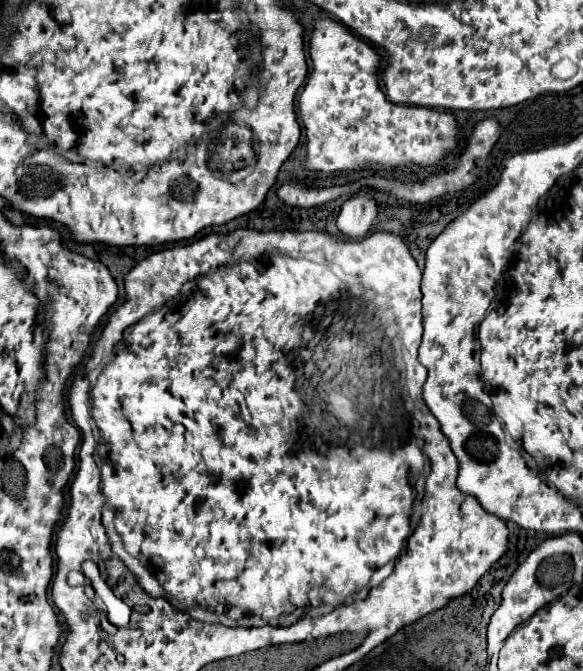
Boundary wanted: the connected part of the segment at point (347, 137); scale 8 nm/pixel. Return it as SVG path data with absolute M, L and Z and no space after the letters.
M316 18L312 22L312 34L310 34L310 60L312 60L312 74L298 98L298 108L300 108L300 118L306 126L308 142L306 152L306 162L304 162L304 168L306 170L314 170L314 172L344 172L344 170L364 170L372 164L380 164L384 168L404 168L404 166L410 166L410 164L416 164L416 166L436 166L444 156L448 156L450 152L456 150L458 146L458 122L454 118L452 112L438 112L438 110L432 110L432 108L416 108L416 106L402 106L402 104L392 104L388 102L388 98L384 96L384 92L380 90L378 86L378 68L382 64L378 52L364 40L356 38L354 34L350 34L340 22L332 20L332 18Z

